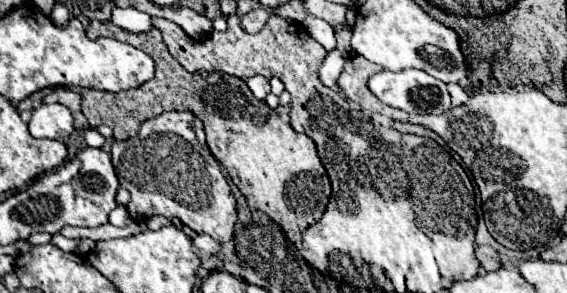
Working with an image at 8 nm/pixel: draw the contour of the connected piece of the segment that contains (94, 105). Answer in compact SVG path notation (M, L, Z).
M94 20L88 24L86 32L92 40L100 36L110 36L146 52L156 62L156 76L146 84L142 84L140 88L118 94L84 90L84 88L82 90L78 88L82 96L68 88L56 88L50 94L46 90L40 90L24 98L16 106L18 112L34 110L42 102L44 104L58 102L72 112L76 130L88 130L90 126L106 124L112 128L114 140L128 140L138 134L144 120L156 118L162 112L188 110L198 120L202 120L206 132L206 144L212 156L228 170L232 182L248 200L248 206L268 214L274 222L282 226L288 240L300 244L302 232L320 220L330 198L328 174L318 158L314 142L308 136L294 132L292 126L282 122L280 116L266 102L256 100L244 80L224 72L202 70L200 74L190 74L188 70L184 70L168 52L166 44L162 42L160 30L134 34L124 28L118 28L116 24L100 24L98 20Z

